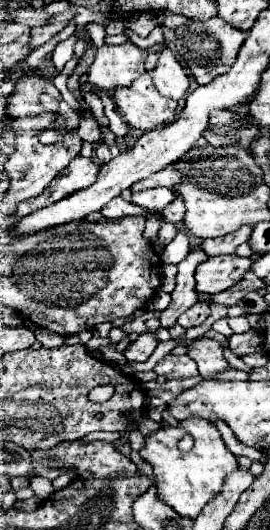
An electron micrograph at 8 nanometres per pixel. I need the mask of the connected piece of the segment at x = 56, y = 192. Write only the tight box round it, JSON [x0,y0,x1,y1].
[33,156,101,210]

